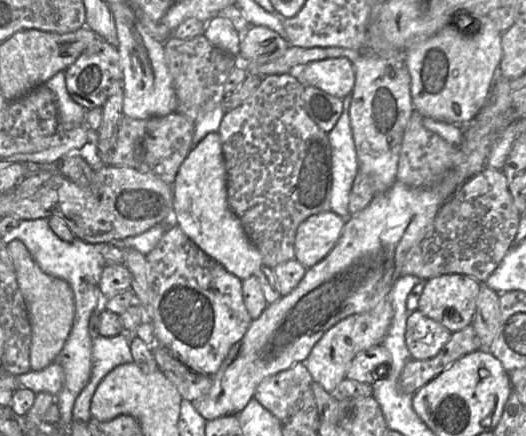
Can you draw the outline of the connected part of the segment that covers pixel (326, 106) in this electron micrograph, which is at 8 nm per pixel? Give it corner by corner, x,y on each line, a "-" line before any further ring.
305,86
302,98
309,117
329,133
343,112
343,100
313,86

